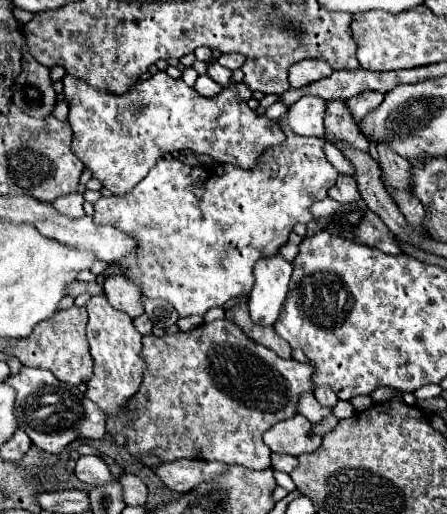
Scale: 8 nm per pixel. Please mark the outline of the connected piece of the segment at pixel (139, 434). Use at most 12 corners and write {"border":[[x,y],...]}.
{"border":[[231,320],[143,336],[133,456],[271,468],[313,390]]}

